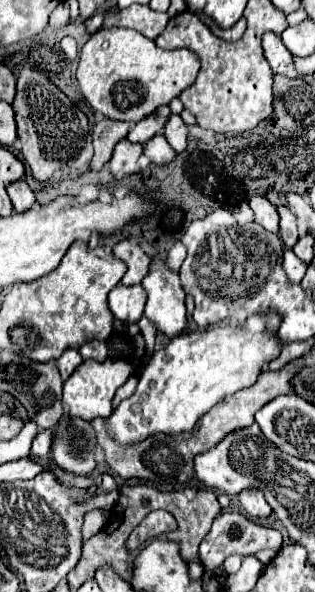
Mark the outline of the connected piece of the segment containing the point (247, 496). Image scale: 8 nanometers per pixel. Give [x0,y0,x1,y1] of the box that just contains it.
[238,488,272,518]

